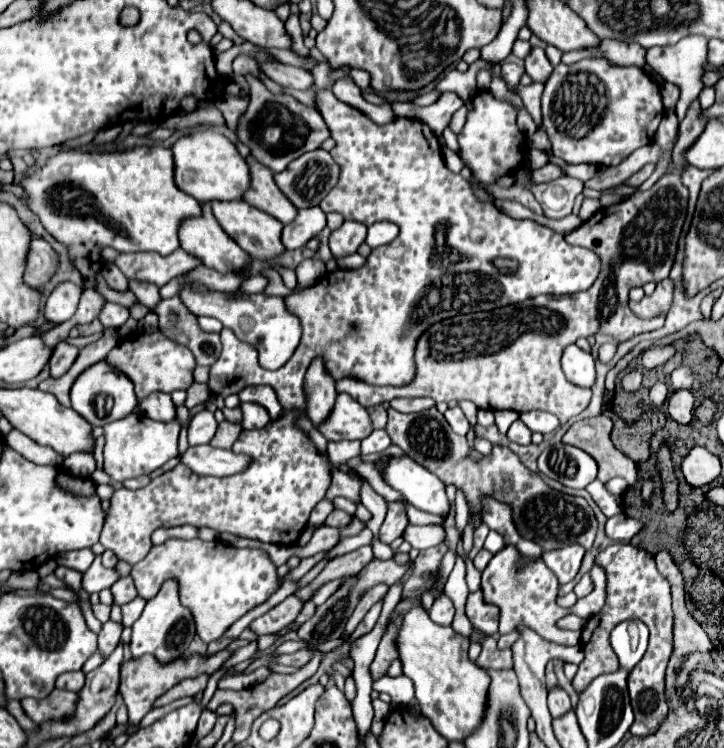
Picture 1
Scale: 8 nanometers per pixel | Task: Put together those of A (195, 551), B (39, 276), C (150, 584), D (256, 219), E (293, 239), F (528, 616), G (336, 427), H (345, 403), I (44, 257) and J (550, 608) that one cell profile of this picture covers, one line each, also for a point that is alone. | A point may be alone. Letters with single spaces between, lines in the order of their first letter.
A C
B I
D
E
F J
G H

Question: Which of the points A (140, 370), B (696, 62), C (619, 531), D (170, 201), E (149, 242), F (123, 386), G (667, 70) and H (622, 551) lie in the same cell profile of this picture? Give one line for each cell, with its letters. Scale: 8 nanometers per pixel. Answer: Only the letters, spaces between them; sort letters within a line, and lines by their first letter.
A
B G
C
D E
F
H

